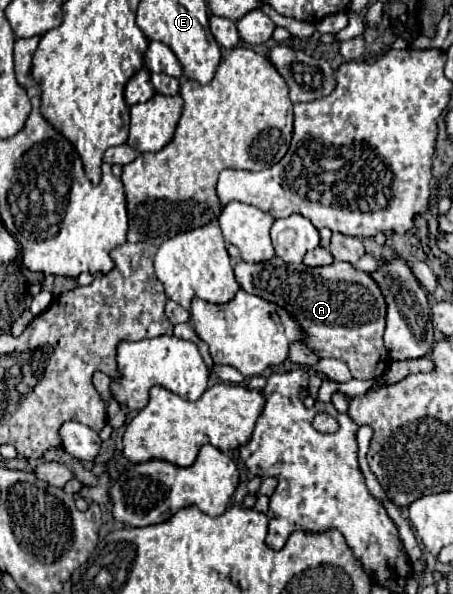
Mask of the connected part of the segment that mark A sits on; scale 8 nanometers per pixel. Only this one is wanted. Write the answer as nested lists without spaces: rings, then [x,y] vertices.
[[[274,257],[270,261],[262,263],[238,263],[234,267],[236,281],[240,287],[248,293],[260,295],[284,309],[288,309],[306,329],[308,341],[304,341],[318,357],[338,357],[344,359],[350,367],[350,373],[354,379],[374,379],[380,377],[388,367],[388,351],[382,343],[384,323],[386,323],[386,301],[382,297],[382,291],[378,289],[378,283],[372,279],[370,273],[354,269],[346,261],[334,261],[326,267],[306,267],[306,265],[294,265],[284,263],[280,257]]]

